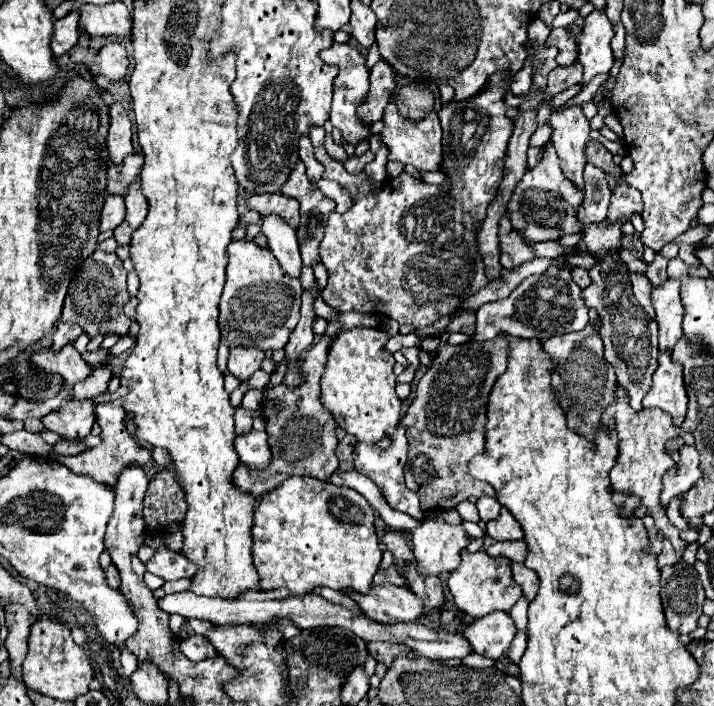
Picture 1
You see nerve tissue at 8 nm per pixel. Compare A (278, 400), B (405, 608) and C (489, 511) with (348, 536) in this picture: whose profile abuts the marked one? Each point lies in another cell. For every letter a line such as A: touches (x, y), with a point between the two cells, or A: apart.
A: touches (296, 476)
B: touches (359, 591)
C: apart

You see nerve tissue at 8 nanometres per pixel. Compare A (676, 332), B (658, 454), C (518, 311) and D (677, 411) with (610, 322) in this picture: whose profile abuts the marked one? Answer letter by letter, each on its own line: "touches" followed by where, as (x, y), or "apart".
A: touches (657, 335)
B: touches (627, 400)
C: touches (584, 299)
D: touches (652, 381)

